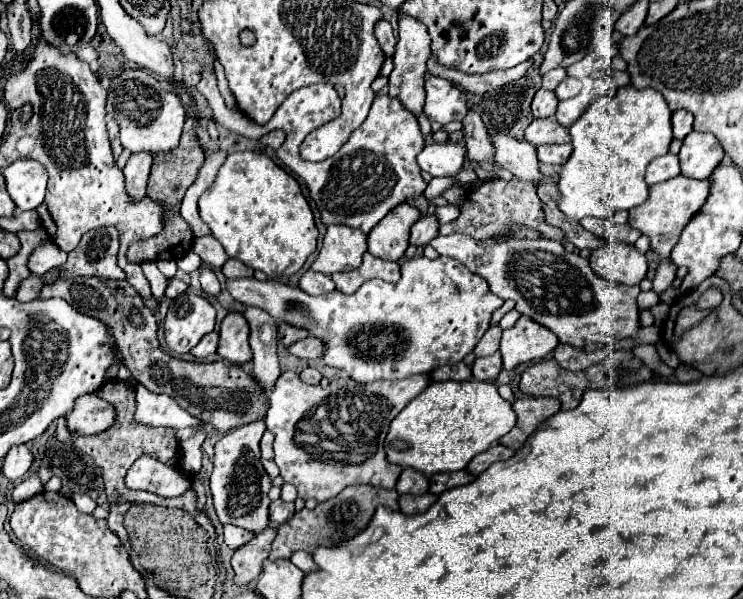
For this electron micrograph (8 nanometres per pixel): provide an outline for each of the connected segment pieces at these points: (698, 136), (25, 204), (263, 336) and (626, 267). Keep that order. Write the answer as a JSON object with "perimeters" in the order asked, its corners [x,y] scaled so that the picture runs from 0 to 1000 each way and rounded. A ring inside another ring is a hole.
{"perimeters":[[[[931,219],[923,225],[913,262],[918,292],[931,299],[953,299],[961,279],[972,269],[974,252],[958,222]]],[[[24,265],[5,282],[8,316],[27,352],[48,349],[59,336],[65,289],[46,265]]],[[[331,509],[326,526],[336,543],[336,579],[342,589],[339,629],[345,629],[353,646],[363,649],[377,629],[377,613],[371,596],[374,563],[371,563],[369,533],[358,519],[345,513],[331,513]]],[[[821,406],[799,416],[794,426],[794,446],[824,472],[859,476],[869,462],[869,429],[843,406]]]]}

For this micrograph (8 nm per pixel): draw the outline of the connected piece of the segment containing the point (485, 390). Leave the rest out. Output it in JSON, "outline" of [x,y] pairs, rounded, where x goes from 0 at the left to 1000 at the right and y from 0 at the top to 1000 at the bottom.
{"outline":[[[584,636],[557,663],[525,706],[517,753],[525,773],[563,783],[573,793],[619,786],[633,766],[654,753],[694,706],[689,673],[676,666],[665,639],[651,636]]]}

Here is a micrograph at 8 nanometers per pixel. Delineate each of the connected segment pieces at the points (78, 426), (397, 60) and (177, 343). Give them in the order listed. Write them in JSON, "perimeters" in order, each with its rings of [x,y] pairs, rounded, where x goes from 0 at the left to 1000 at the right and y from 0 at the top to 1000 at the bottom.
{"perimeters":[[[[129,656],[102,666],[97,689],[89,693],[89,713],[100,726],[127,726],[153,706],[153,679]]],[[[538,28],[538,55],[536,55],[536,75],[533,75],[533,88],[530,88],[530,119],[525,122],[525,162],[538,165],[538,172],[544,179],[549,179],[549,185],[555,192],[568,192],[571,189],[571,165],[573,165],[573,152],[571,152],[571,125],[573,125],[573,102],[579,95],[579,65],[576,65],[576,52],[568,38],[563,38],[555,28]]],[[[269,492],[231,499],[221,533],[221,563],[229,586],[248,593],[288,549],[291,516]]]]}

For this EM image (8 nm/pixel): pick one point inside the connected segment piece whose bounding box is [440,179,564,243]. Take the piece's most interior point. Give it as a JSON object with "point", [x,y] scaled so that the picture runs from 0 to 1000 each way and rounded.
{"point":[657,352]}

